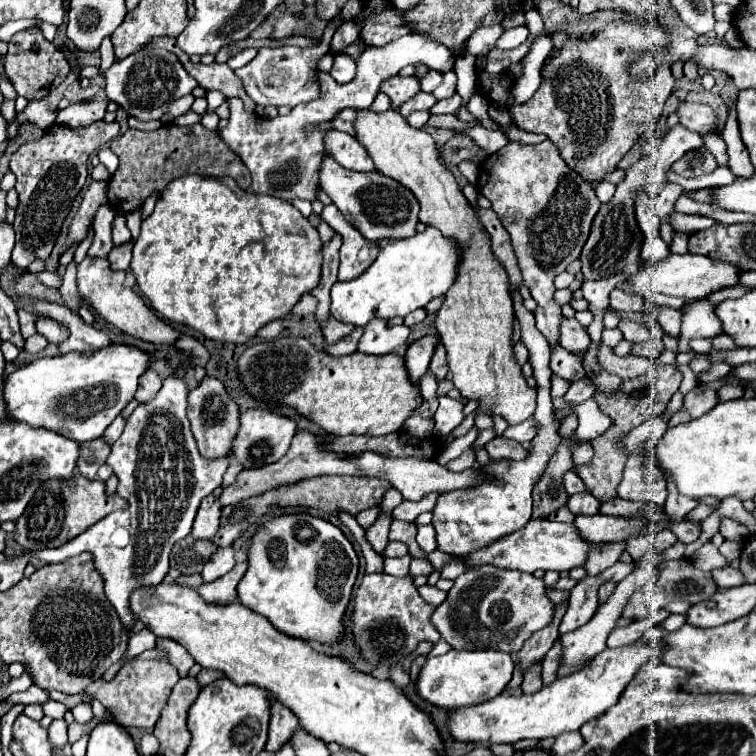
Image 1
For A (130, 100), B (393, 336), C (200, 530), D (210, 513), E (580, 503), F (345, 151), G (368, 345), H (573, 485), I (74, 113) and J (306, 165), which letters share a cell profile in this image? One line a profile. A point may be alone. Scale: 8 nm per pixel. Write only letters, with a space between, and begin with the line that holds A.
A
B G
C D
E
F
H
I
J

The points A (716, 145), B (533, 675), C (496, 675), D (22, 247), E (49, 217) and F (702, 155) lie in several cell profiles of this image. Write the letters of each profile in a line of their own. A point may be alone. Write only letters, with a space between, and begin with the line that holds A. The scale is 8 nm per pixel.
A
B
C
D E
F

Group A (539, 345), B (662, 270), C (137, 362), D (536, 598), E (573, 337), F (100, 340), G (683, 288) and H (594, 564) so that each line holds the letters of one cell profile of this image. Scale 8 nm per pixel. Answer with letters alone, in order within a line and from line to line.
A
B G
C
D
E
F
H

